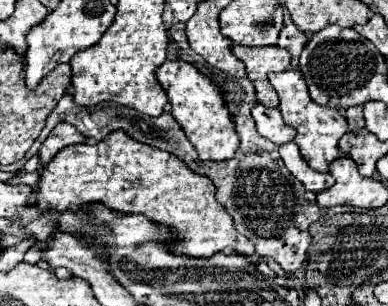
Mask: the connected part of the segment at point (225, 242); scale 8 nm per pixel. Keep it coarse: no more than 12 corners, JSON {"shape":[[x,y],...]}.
{"shape":[[112,131],[56,153],[32,205],[96,201],[176,229],[176,251],[254,245],[206,175]]}

